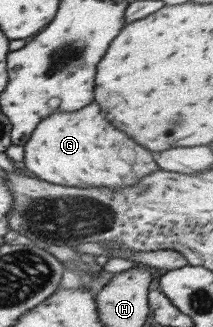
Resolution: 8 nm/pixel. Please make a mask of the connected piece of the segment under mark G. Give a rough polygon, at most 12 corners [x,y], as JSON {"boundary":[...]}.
{"boundary":[[91,102],[40,120],[36,178],[116,190],[157,170]]}

